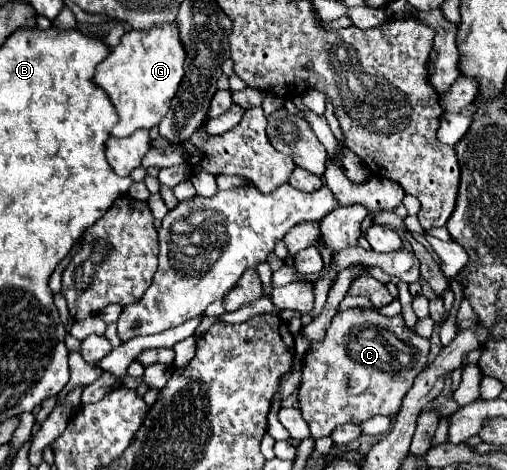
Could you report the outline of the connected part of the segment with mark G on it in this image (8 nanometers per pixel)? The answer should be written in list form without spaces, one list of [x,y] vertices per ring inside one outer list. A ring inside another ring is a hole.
[[[177,22],[153,26],[149,30],[131,30],[121,38],[121,44],[97,66],[93,82],[101,86],[119,112],[119,124],[111,136],[129,136],[137,128],[151,128],[167,114],[171,100],[185,76],[185,48],[177,34]]]

